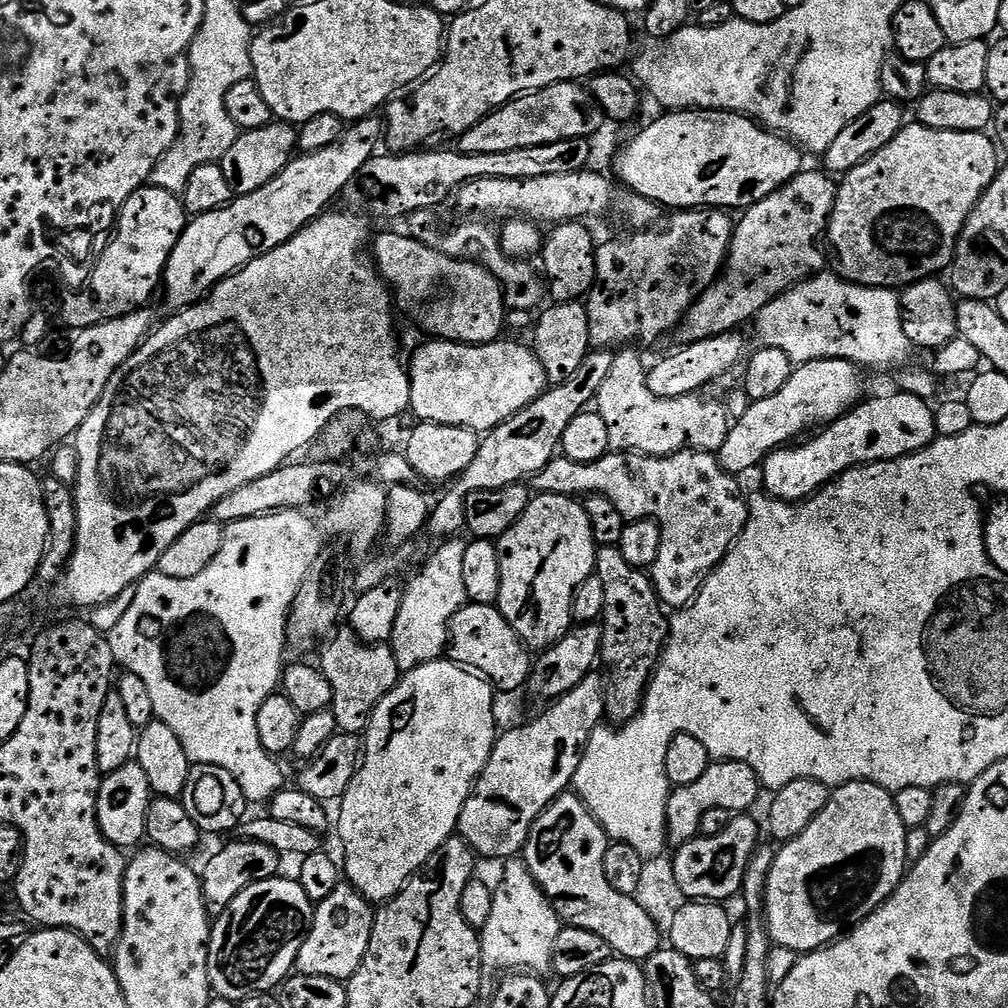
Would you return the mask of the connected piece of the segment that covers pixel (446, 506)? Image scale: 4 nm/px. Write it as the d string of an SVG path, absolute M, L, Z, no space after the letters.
M589 351L587 358L582 362L582 366L578 366L578 370L574 370L574 374L564 384L549 387L526 410L514 414L506 422L499 424L493 432L487 433L480 441L478 454L474 454L474 462L470 462L470 466L466 466L466 470L462 475L451 481L449 488L452 489L437 504L435 502L431 505L426 525L427 534L440 536L439 538L452 538L460 534L460 531L463 533L466 528L464 522L464 503L466 498L470 498L470 494L485 492L486 490L498 490L511 484L528 482L531 481L533 476L537 476L557 455L562 434L566 434L566 426L570 426L570 422L574 422L577 414L585 411L595 401L596 395L602 387L602 382L606 381L606 378L609 377L614 360L615 358L611 351Z

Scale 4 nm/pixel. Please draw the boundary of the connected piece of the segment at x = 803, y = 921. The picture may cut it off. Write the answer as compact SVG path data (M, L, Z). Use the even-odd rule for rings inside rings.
M868 780L841 784L829 795L826 810L798 838L779 845L766 886L766 919L773 945L797 954L817 952L862 923L890 899L892 891L904 879L910 864L906 854L907 837L908 829L902 818L898 818L893 793Z

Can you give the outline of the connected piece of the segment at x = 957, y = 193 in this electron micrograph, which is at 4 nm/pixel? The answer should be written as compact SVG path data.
M919 122L905 123L904 129L886 147L839 181L826 233L827 243L832 243L840 259L835 271L842 279L864 288L897 290L935 277L943 268L945 271L956 257L956 244L968 215L1002 167L996 152L997 141L987 131L951 132L934 130Z

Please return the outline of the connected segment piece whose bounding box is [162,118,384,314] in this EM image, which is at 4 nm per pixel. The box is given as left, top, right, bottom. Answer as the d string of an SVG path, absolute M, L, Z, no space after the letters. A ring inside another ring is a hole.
M376 118L355 121L338 143L324 147L320 151L303 153L295 157L269 184L254 190L254 194L236 196L232 203L222 210L191 217L185 223L184 233L181 234L164 268L162 296L164 292L164 300L169 308L167 311L175 314L192 307L193 304L199 304L227 276L233 276L257 256L273 252L275 248L295 237L310 221L323 215L331 205L329 203L343 193L349 182L360 173L362 166L372 159L377 151L376 146L379 140L381 143L383 136L383 123L376 121Z

